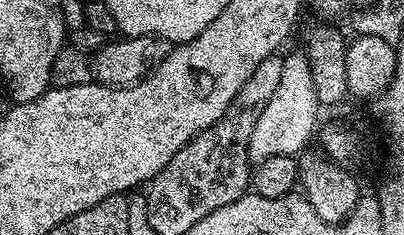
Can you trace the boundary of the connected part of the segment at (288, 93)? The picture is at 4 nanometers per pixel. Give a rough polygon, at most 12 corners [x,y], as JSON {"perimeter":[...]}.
{"perimeter":[[303,52],[250,135],[253,166],[296,157],[313,140],[322,106]]}

